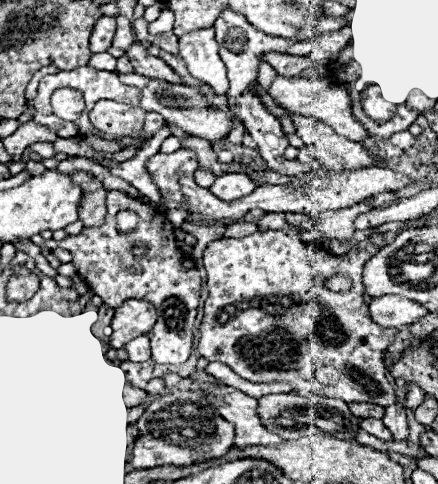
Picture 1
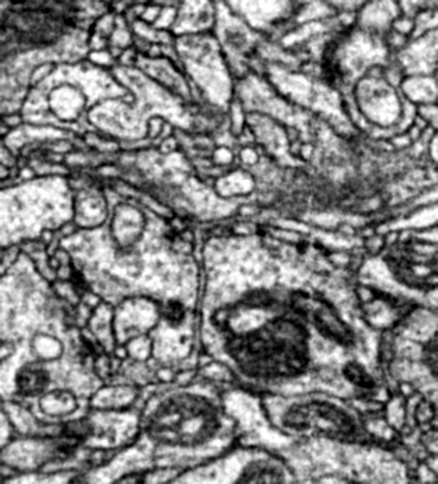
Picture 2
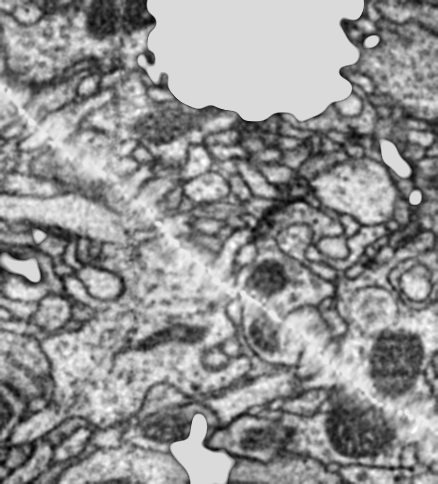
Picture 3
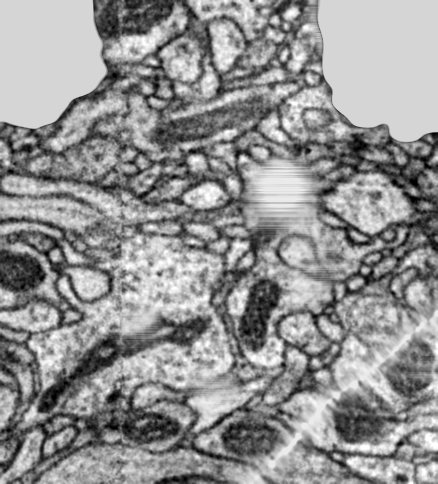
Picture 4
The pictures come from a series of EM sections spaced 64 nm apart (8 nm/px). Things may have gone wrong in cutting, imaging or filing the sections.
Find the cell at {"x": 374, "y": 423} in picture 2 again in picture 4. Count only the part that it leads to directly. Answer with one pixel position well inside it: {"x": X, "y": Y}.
{"x": 57, "y": 443}

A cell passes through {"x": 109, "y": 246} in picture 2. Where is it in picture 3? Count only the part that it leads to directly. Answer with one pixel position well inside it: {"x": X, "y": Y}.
{"x": 271, "y": 285}

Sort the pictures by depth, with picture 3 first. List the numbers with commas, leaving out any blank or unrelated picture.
3, 4, 1, 2

